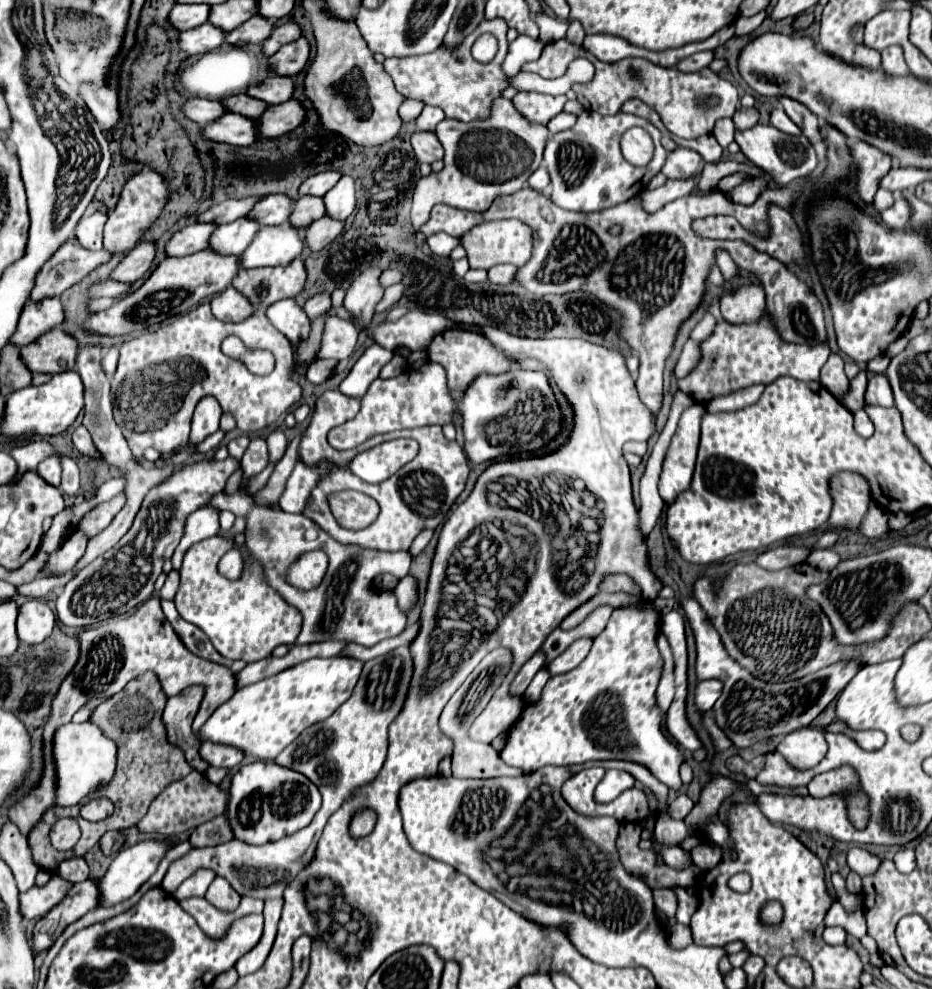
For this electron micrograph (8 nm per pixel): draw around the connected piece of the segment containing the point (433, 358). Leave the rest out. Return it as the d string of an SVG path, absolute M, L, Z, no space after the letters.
M446 330L444 334L440 334L432 340L428 350L430 350L428 360L430 362L440 362L446 368L448 388L452 390L452 396L456 400L460 400L460 394L464 392L464 386L468 386L468 382L472 382L472 378L476 374L480 374L484 370L492 372L492 374L498 374L498 372L508 370L510 364L512 364L512 360L508 356L504 356L500 350L496 350L486 340L486 336L476 334L476 332L468 332L468 330Z

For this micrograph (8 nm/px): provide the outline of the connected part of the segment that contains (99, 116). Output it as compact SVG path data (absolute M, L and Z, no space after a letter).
M82 84L80 94L94 114L94 118L100 122L102 130L110 130L120 120L118 110L118 98L110 96L110 86L96 86L96 84Z

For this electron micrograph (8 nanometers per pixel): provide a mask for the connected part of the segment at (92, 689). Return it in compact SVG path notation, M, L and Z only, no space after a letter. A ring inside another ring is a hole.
M152 596L134 608L131 613L116 615L108 622L102 622L98 628L78 632L76 640L80 646L78 662L74 664L72 674L68 674L70 682L62 680L52 700L52 712L44 724L44 734L54 734L58 726L70 722L72 714L80 710L88 700L98 700L98 698L104 700L104 698L114 696L132 678L144 674L146 670L156 672L156 676L162 682L162 690L168 698L178 695L188 686L194 686L194 684L202 686L204 698L200 704L200 720L208 720L212 712L222 702L226 702L236 690L234 674L226 666L194 656L180 642L180 638L176 636L174 628L170 626L170 622L166 620L160 608L158 596Z

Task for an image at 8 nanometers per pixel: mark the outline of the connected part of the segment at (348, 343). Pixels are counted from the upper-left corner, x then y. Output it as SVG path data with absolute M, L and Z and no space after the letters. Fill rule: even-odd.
M328 318L318 358L346 360L354 352L356 340L358 340L358 330L352 324L340 318Z

